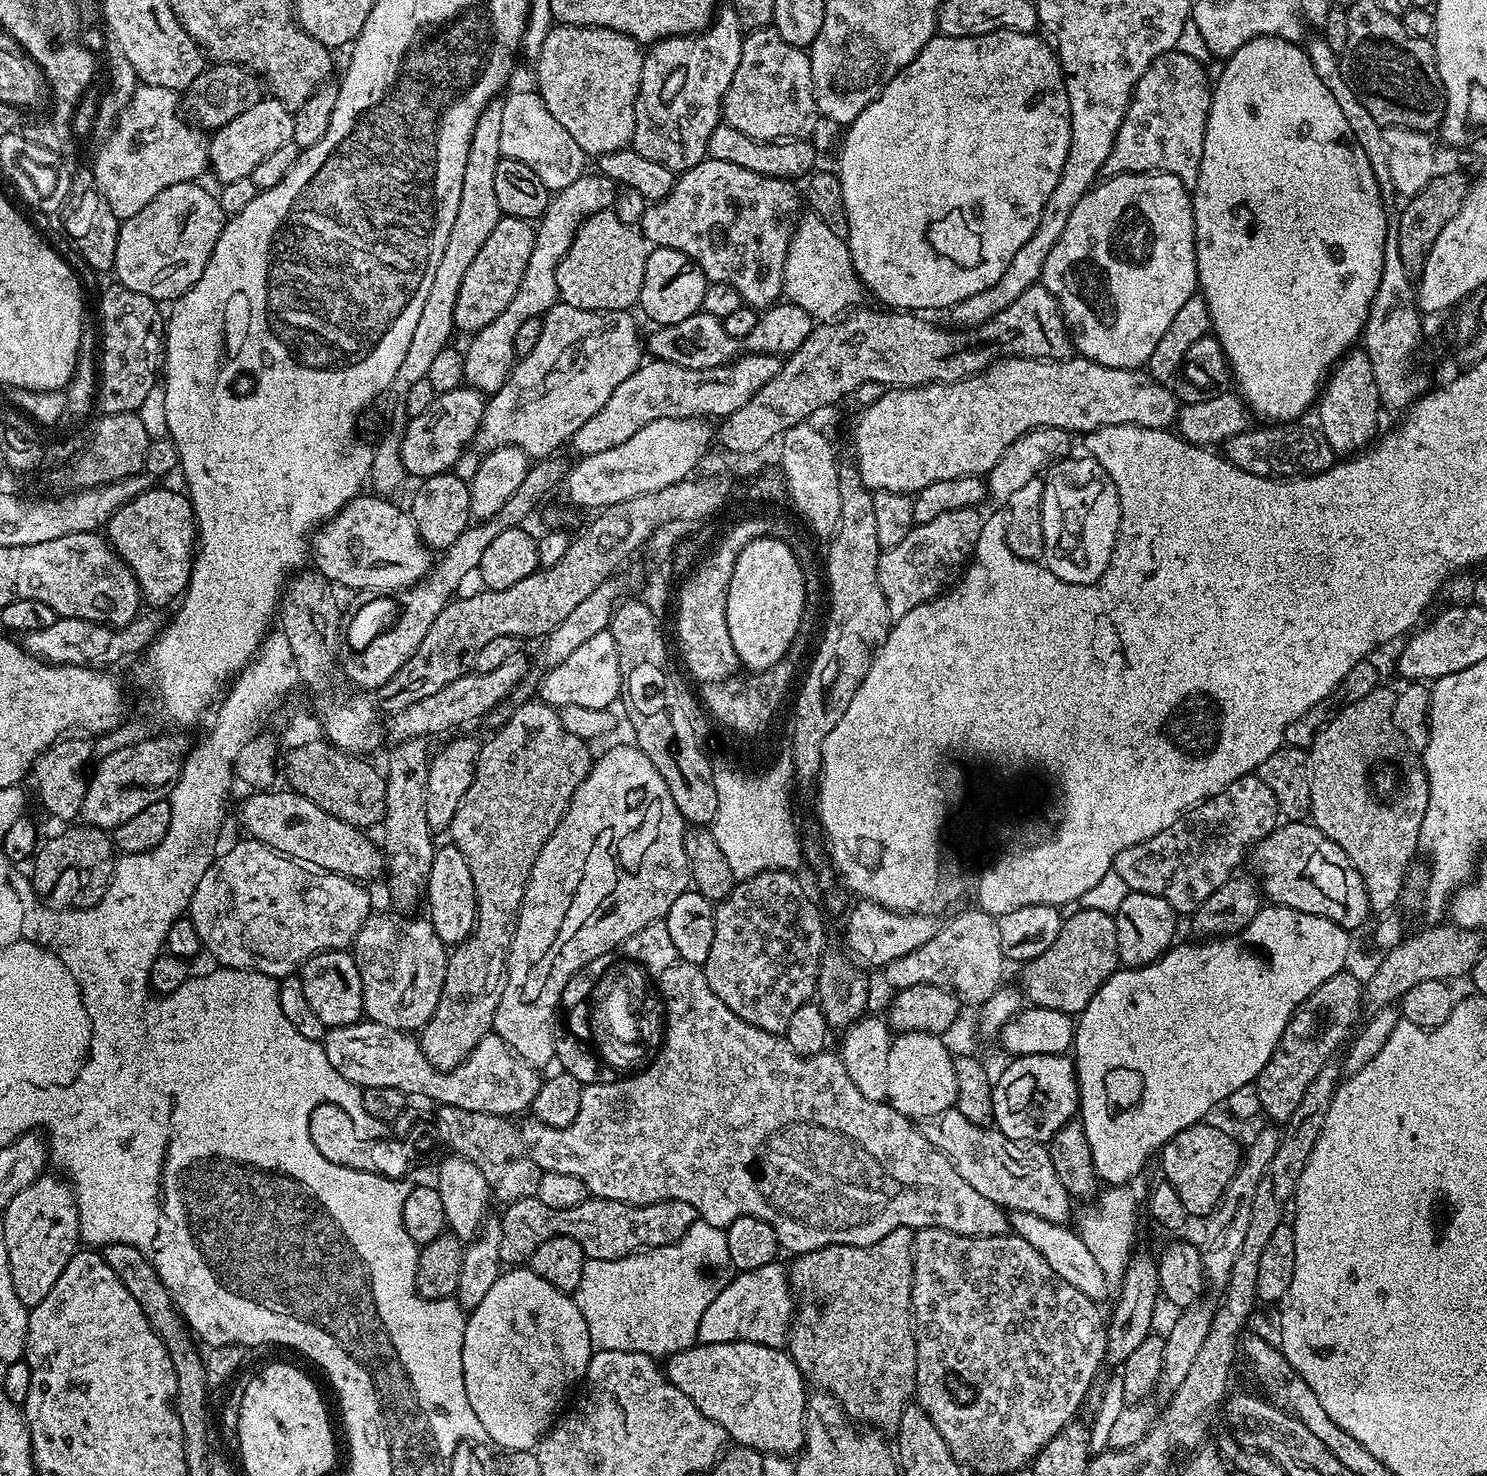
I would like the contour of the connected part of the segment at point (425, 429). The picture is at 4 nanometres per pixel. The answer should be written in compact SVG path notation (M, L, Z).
M461 386L436 395L422 414L404 426L400 457L409 477L427 478L455 469L460 456L475 441L484 413L485 397L471 386Z

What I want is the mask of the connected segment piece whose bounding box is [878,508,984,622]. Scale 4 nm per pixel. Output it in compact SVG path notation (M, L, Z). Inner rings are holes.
M976 508L950 510L931 522L915 525L898 546L881 551L878 562L878 586L886 594L886 610L893 622L901 620L914 606L948 591L968 567L984 520Z

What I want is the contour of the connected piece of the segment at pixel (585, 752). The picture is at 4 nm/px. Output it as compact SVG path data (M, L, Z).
M520 702L512 717L488 741L483 741L474 782L470 782L470 790L466 790L466 798L462 798L458 814L452 819L451 843L462 850L462 858L466 858L466 866L470 866L470 878L474 878L476 925L467 940L451 949L442 998L438 998L435 1014L418 1036L420 1048L432 1067L443 1072L458 1067L474 1046L493 1031L494 1014L498 1010L500 989L504 986L508 966L508 951L532 867L594 763L594 752L588 749L591 747L562 726L557 709L543 702L528 703L532 702Z

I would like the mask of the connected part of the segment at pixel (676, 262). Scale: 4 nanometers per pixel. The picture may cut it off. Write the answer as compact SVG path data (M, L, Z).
M653 247L646 258L646 274L642 278L638 308L641 308L656 326L686 322L686 318L703 309L704 295L709 283L704 271L686 254L669 248Z

